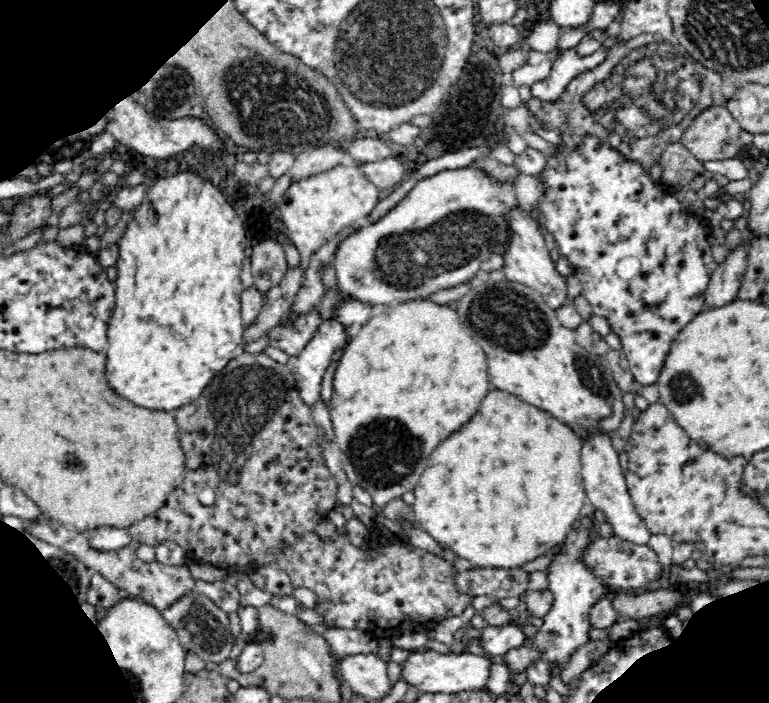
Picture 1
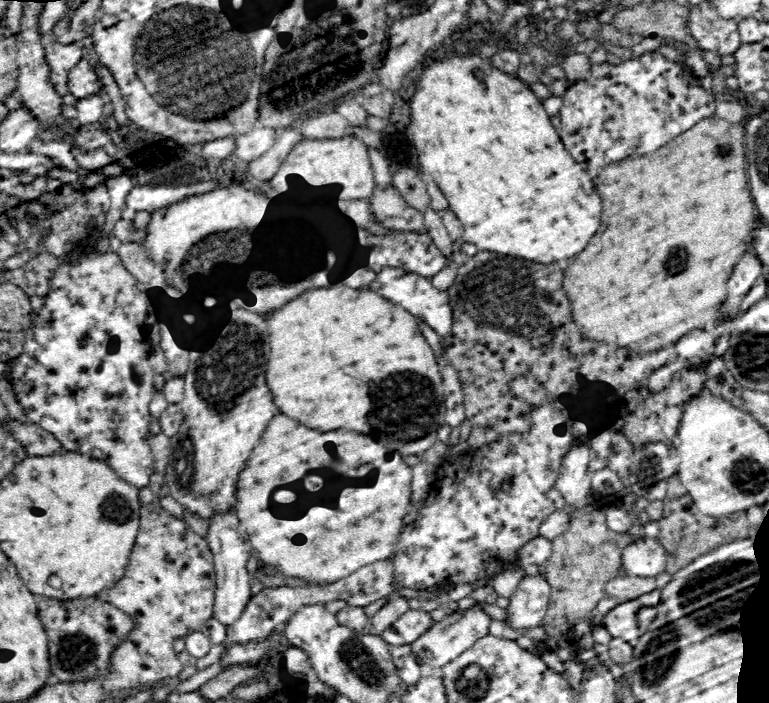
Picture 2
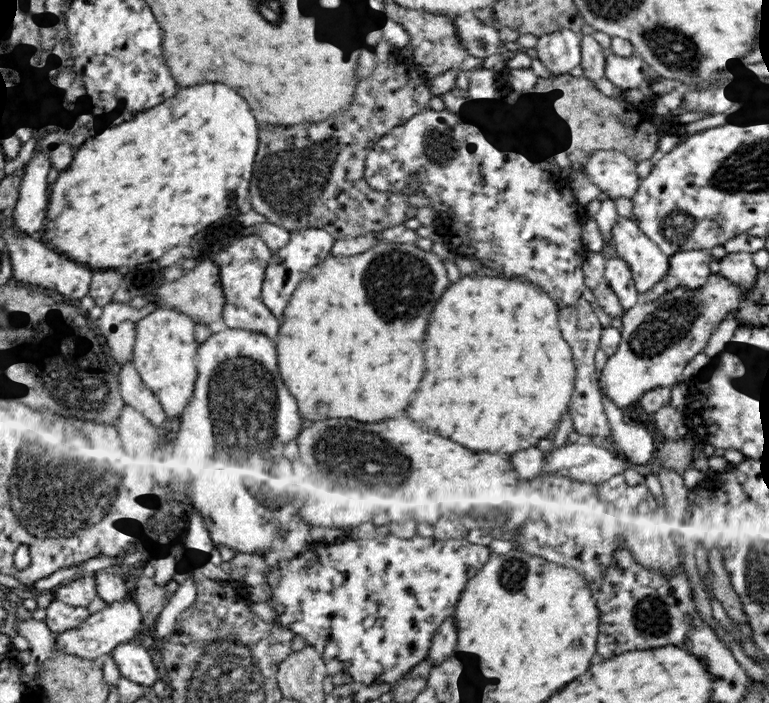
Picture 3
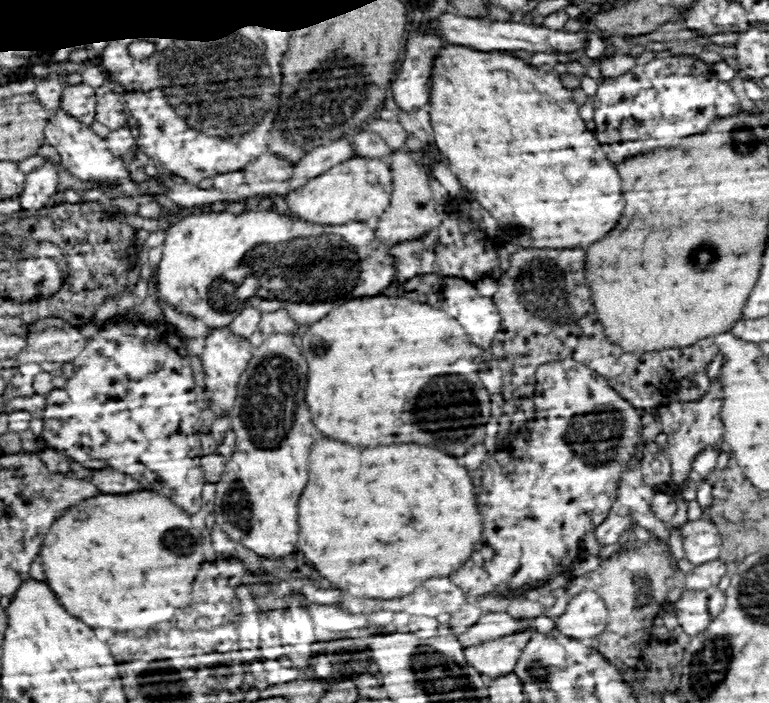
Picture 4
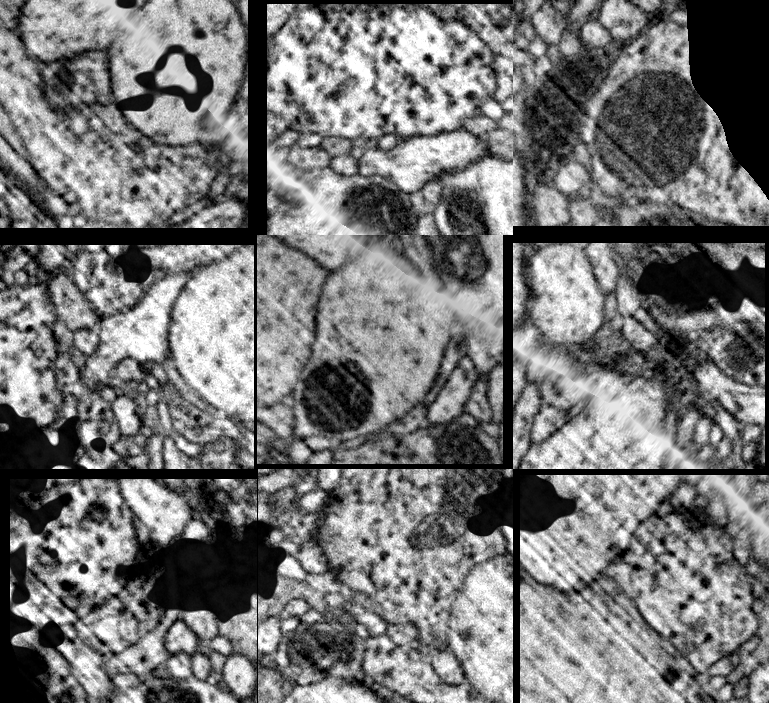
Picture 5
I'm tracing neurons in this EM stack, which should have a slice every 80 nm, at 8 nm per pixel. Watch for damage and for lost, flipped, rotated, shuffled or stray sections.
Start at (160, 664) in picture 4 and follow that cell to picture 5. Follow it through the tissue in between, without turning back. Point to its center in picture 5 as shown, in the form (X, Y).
(84, 80)

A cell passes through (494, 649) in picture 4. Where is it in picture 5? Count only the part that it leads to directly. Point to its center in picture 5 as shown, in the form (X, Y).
(165, 513)

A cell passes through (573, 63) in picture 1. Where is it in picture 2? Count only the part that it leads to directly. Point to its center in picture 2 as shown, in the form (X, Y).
(83, 180)

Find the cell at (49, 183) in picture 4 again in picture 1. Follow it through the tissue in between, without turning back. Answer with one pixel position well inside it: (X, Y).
(569, 9)

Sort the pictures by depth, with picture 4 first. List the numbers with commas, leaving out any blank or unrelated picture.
4, 3, 2, 1, 5

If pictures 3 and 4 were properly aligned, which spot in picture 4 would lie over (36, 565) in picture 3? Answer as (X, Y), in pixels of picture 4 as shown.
(128, 65)

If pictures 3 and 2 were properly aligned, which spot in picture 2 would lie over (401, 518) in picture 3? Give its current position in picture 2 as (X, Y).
(168, 398)

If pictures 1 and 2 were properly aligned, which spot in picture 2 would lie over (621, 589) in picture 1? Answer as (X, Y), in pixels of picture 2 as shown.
(267, 646)

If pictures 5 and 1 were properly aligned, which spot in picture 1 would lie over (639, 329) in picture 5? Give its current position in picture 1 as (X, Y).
(250, 163)

